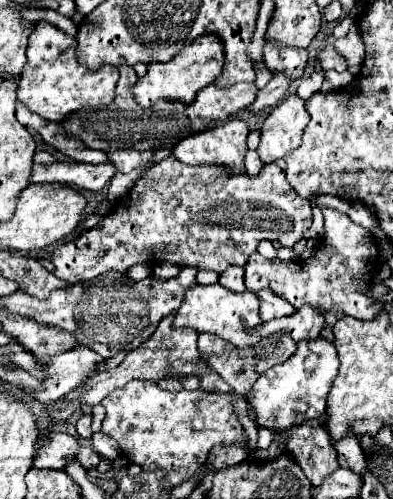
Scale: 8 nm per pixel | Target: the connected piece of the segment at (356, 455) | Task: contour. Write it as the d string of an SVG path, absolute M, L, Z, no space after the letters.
M349 436L349 438L341 440L341 442L335 442L333 446L335 446L337 454L339 454L339 466L349 468L349 470L353 470L355 474L361 474L361 476L367 472L365 452L359 446L355 436Z

